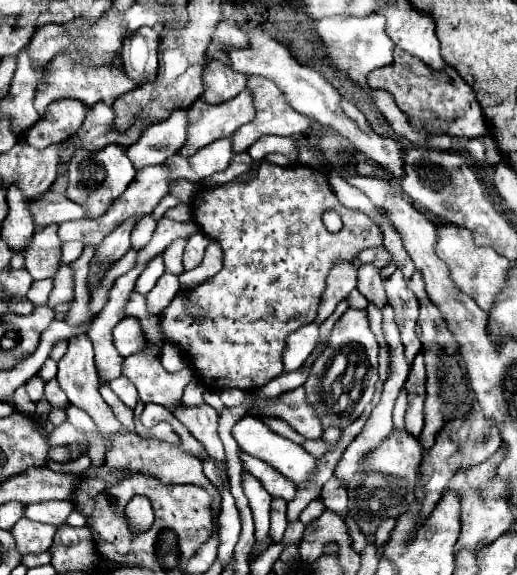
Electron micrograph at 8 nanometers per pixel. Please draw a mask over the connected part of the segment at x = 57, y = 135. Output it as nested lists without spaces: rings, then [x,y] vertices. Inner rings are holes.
[[[62,99],[55,100],[45,110],[45,128],[47,136],[43,134],[43,140],[67,140],[69,134],[75,134],[80,128],[87,112],[87,107],[79,100]],[[73,120],[73,122],[71,122]]]

